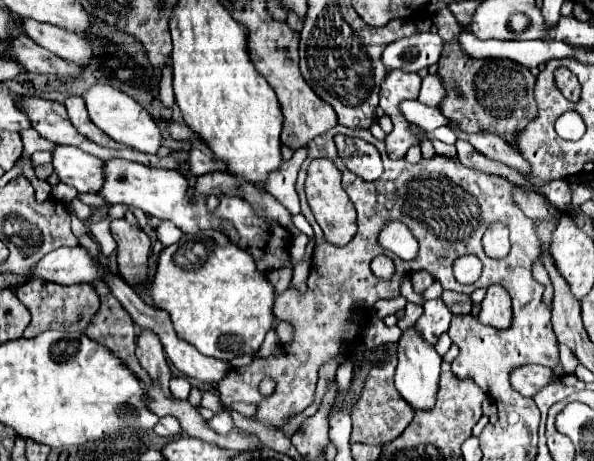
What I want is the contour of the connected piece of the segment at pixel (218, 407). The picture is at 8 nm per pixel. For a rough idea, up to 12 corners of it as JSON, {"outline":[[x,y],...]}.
{"outline":[[212,383],[212,391],[204,393],[202,407],[212,409],[216,415],[226,407],[218,397],[218,383]]}

